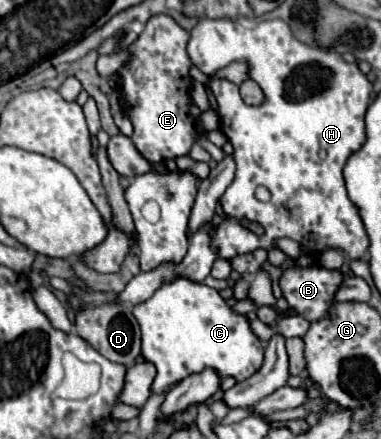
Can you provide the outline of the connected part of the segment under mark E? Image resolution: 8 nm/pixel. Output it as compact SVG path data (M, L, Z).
M153 16L139 40L131 46L133 58L119 72L123 76L123 94L127 98L127 114L133 122L133 144L151 162L163 158L185 156L197 138L195 118L189 116L189 66L191 60L185 52L189 32L185 32L169 16Z

